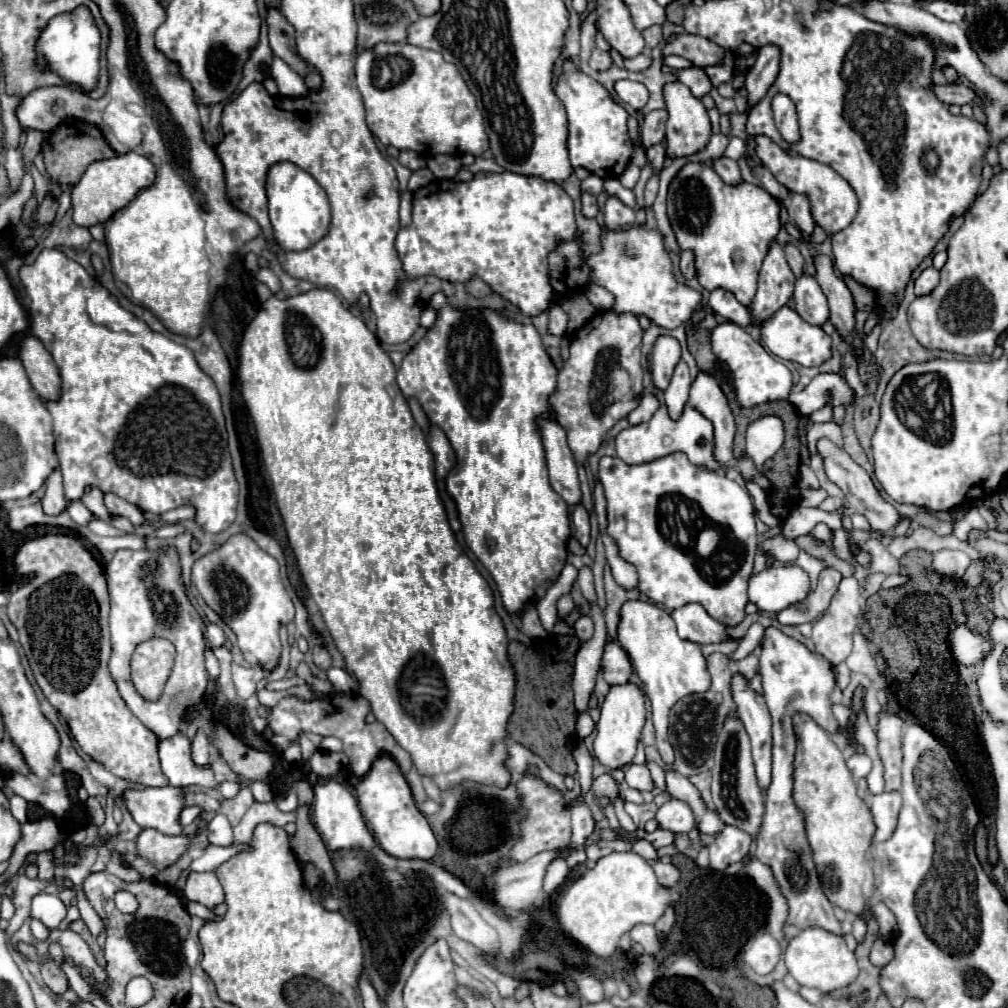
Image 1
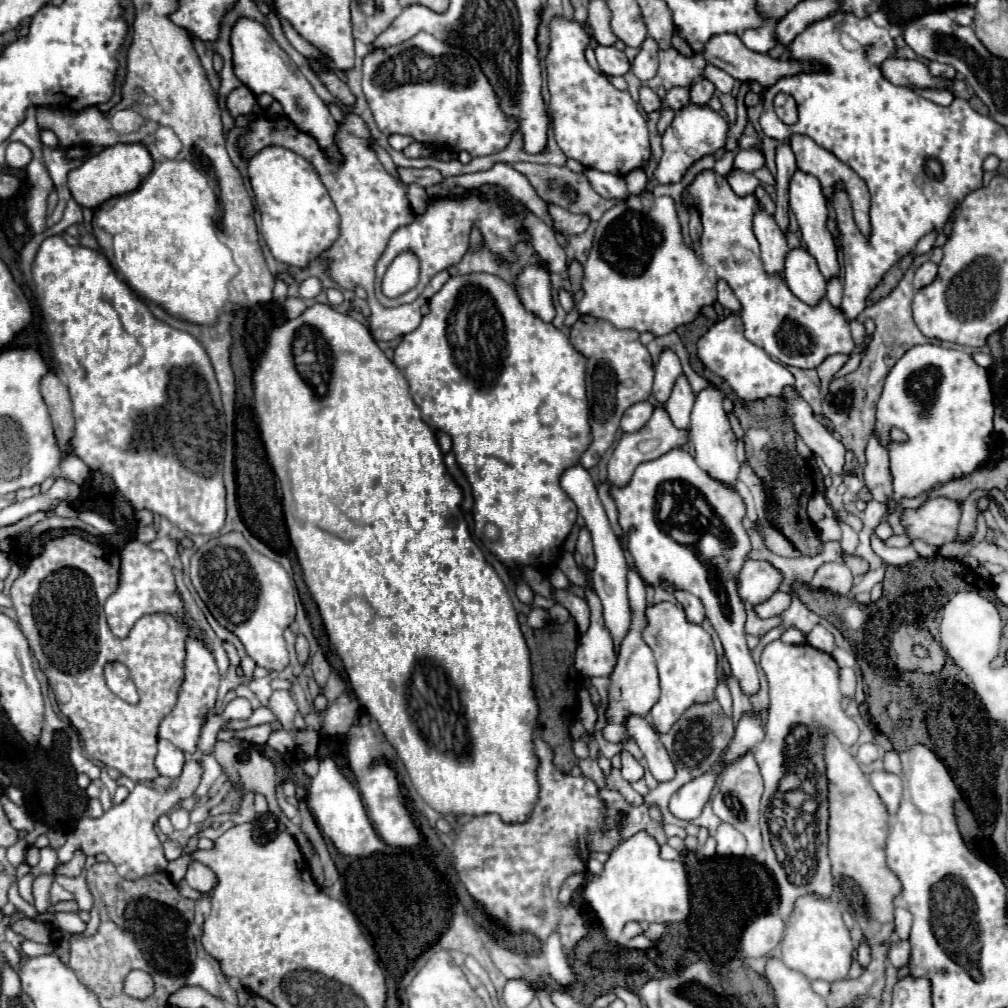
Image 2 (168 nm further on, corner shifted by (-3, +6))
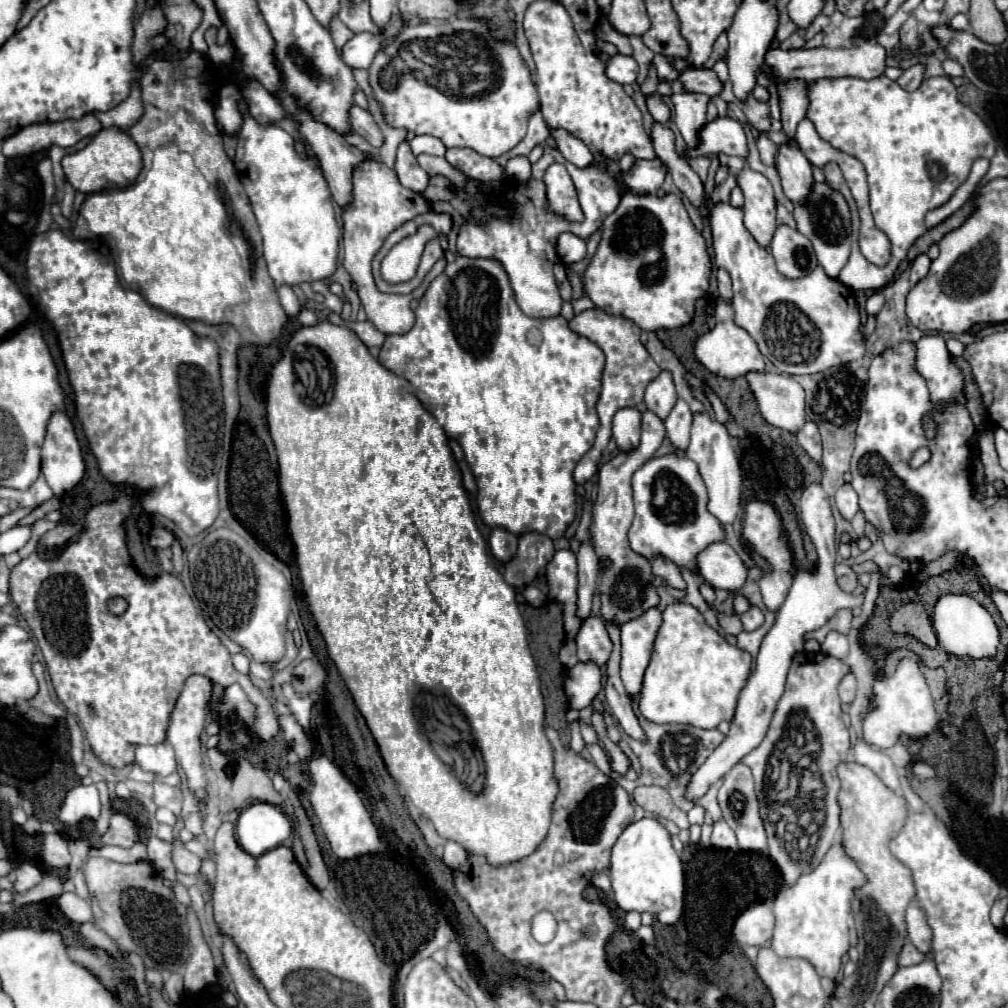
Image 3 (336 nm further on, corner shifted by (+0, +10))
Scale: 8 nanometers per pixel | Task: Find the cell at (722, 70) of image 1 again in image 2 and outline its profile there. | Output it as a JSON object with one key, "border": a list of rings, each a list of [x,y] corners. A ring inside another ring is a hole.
{"border":[[[706,64],[706,66],[704,66],[702,76],[706,76],[706,78],[716,86],[716,90],[718,90],[718,92],[724,92],[724,94],[732,92],[734,80],[732,80],[732,76],[728,76],[724,70],[720,70],[720,68],[712,66],[712,64]]]}

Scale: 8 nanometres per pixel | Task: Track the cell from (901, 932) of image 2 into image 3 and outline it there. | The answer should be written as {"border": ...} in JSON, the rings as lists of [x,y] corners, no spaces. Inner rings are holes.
{"border":[[[909,906],[907,910],[907,930],[909,930],[909,940],[921,950],[929,952],[931,950],[931,928],[925,920],[925,912],[921,912],[919,906]]]}

